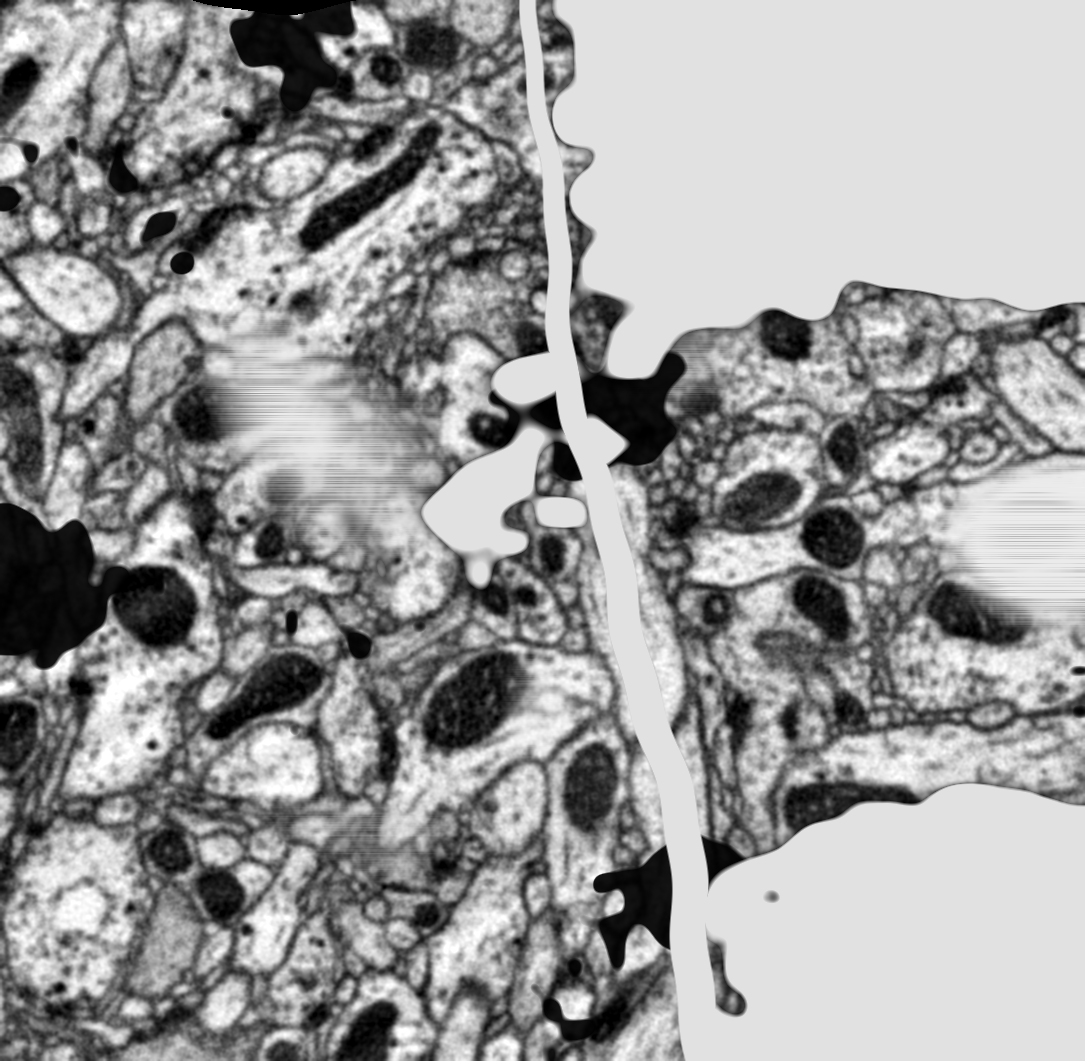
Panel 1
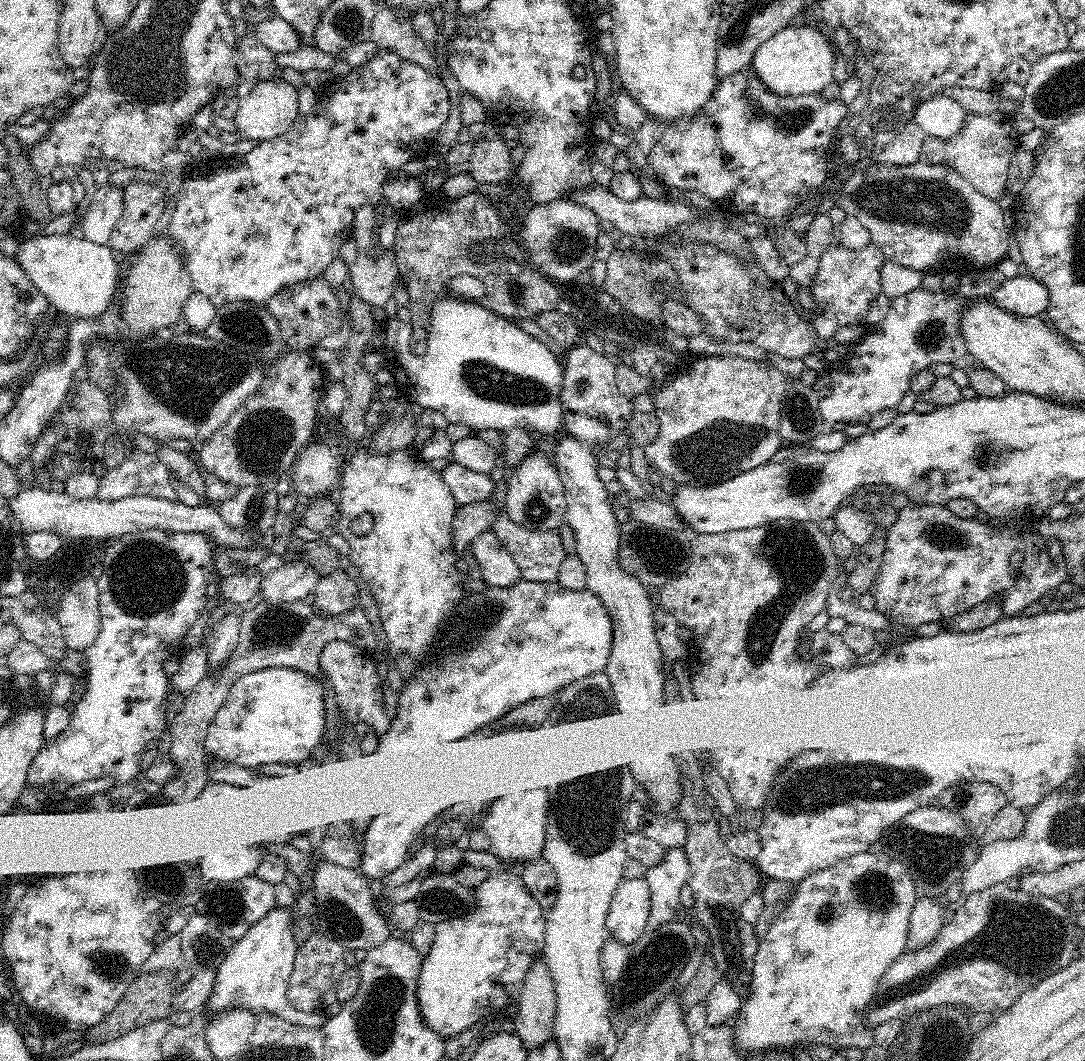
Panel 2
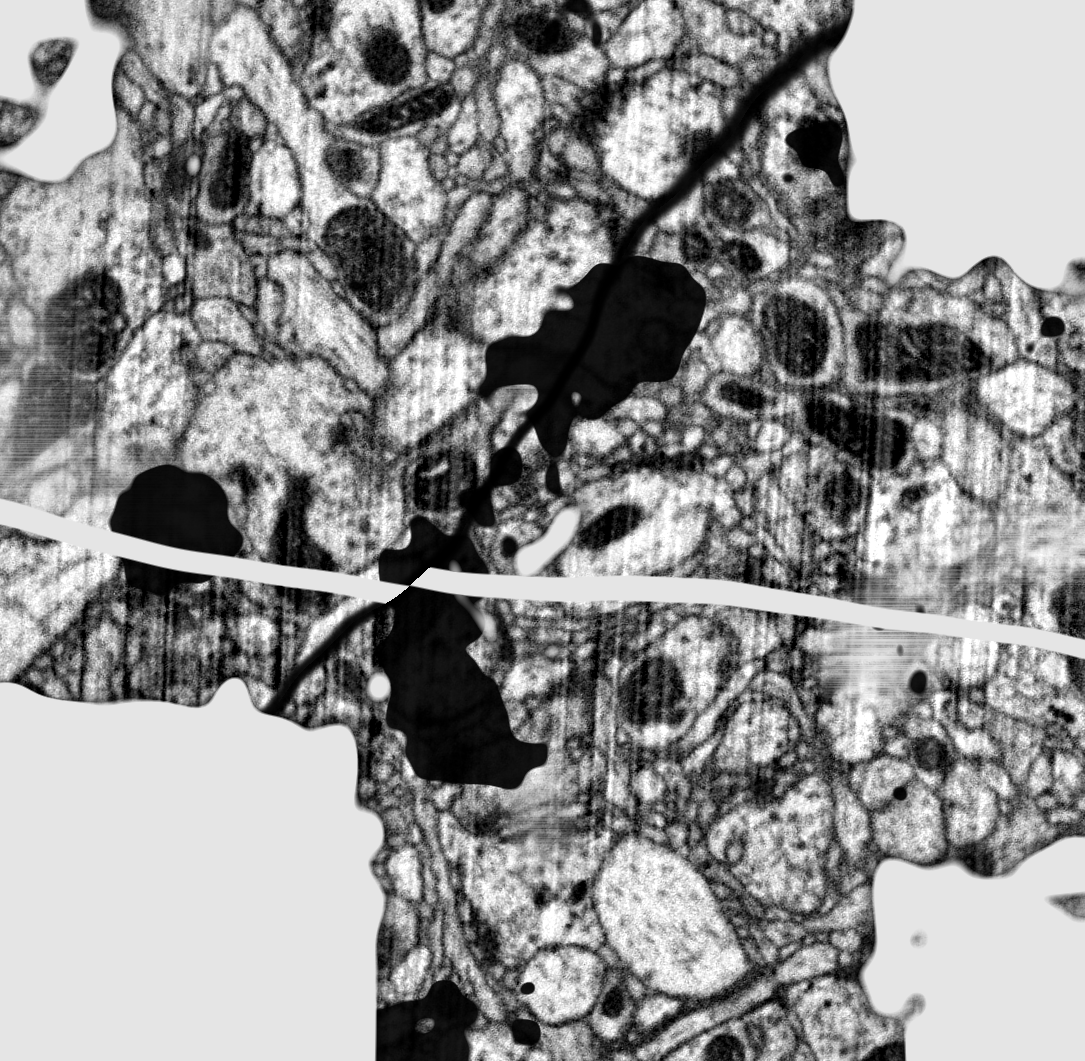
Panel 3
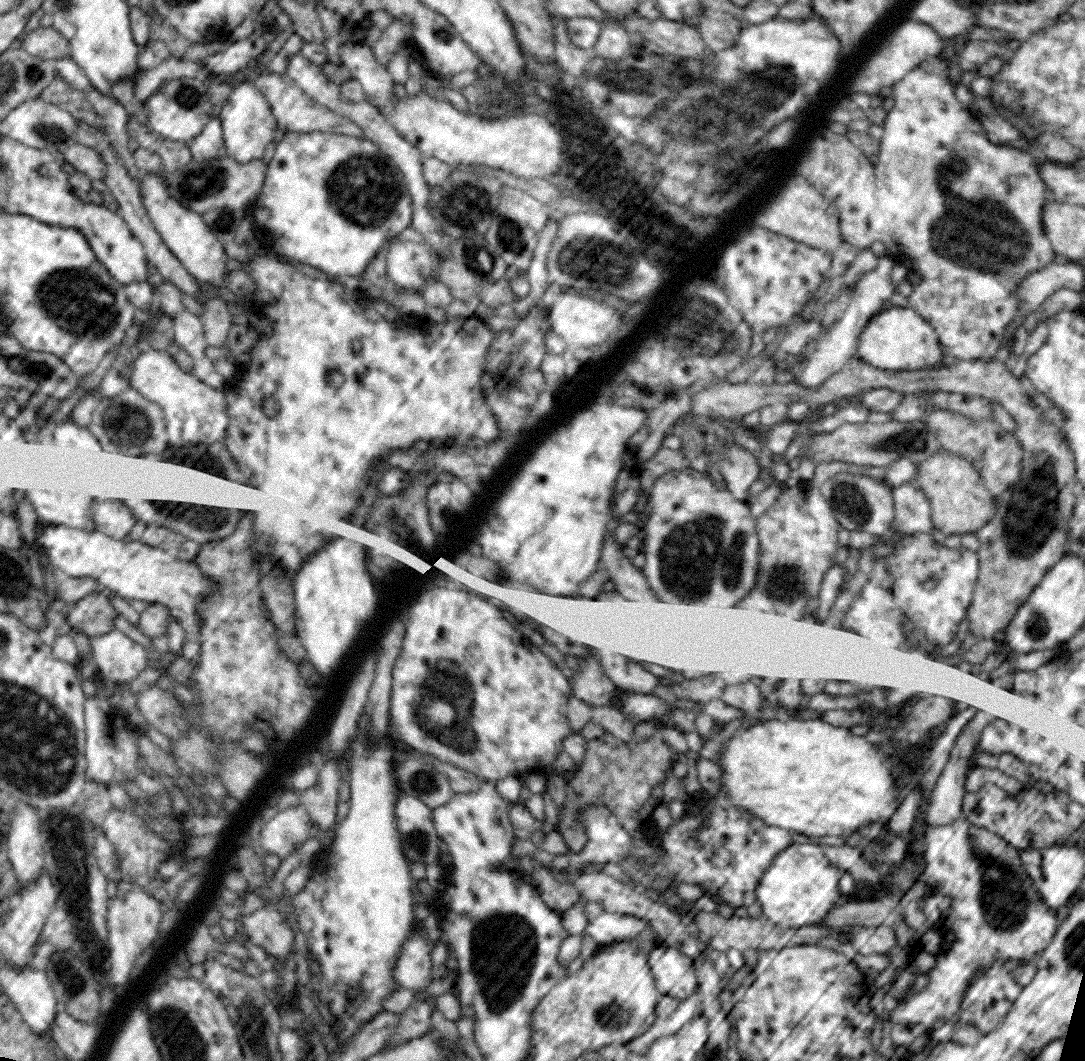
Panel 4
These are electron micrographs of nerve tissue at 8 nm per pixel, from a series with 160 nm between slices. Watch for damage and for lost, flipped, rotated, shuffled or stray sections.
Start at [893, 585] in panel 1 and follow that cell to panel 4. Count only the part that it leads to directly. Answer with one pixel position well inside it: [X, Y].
[281, 836]

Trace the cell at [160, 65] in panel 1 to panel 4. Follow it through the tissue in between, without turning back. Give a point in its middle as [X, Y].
[1071, 230]

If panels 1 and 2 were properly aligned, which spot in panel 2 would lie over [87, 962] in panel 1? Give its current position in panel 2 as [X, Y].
[98, 979]

